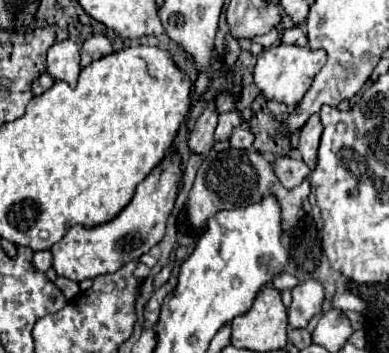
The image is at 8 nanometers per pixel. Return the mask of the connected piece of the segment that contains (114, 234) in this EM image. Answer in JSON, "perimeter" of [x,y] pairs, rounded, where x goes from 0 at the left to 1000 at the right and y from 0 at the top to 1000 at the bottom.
{"perimeter":[[[434,428],[429,445],[388,484],[388,496],[352,524],[342,564],[301,615],[244,643],[188,637],[177,660],[131,700],[147,779],[177,785],[188,796],[239,790],[265,773],[296,773],[321,745],[357,734],[368,717],[383,717],[383,705],[398,700],[424,666],[424,632],[445,592],[460,518],[460,439]]]}

